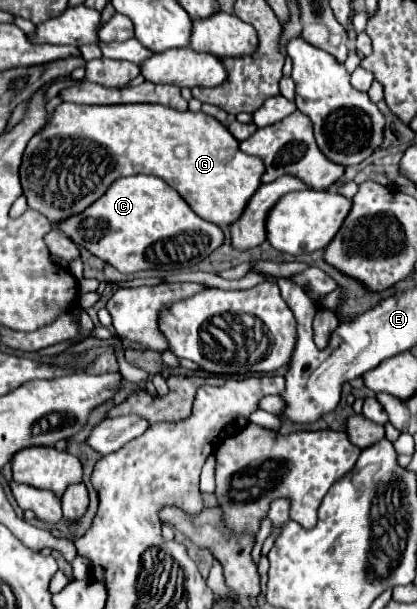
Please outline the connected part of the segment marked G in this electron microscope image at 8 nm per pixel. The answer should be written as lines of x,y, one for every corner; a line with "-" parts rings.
61,103
55,107
49,123
43,131
31,137
21,159
21,185
27,205
51,223
69,215
81,213
93,201
97,201
107,187
127,175
155,175
173,187
187,205
203,219
215,225
229,225
241,217
245,203
261,185
265,167
261,159
239,151
239,141
229,135
227,127
205,113
177,111
165,105
77,105

